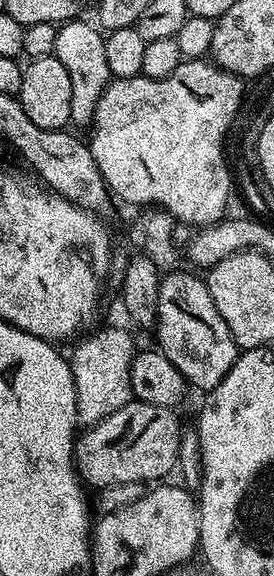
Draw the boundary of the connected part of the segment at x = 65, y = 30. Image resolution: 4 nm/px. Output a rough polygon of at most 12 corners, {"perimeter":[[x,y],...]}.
{"perimeter":[[59,24],[70,117],[87,128],[113,78],[99,26]]}

